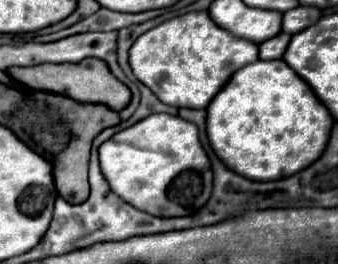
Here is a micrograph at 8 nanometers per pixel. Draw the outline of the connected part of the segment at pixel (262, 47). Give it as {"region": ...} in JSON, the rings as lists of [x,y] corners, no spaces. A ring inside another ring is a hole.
{"region":[[[281,32],[275,38],[259,44],[259,58],[261,60],[277,60],[277,58],[281,58],[287,44],[289,44],[289,40],[291,40],[291,34]]]}

